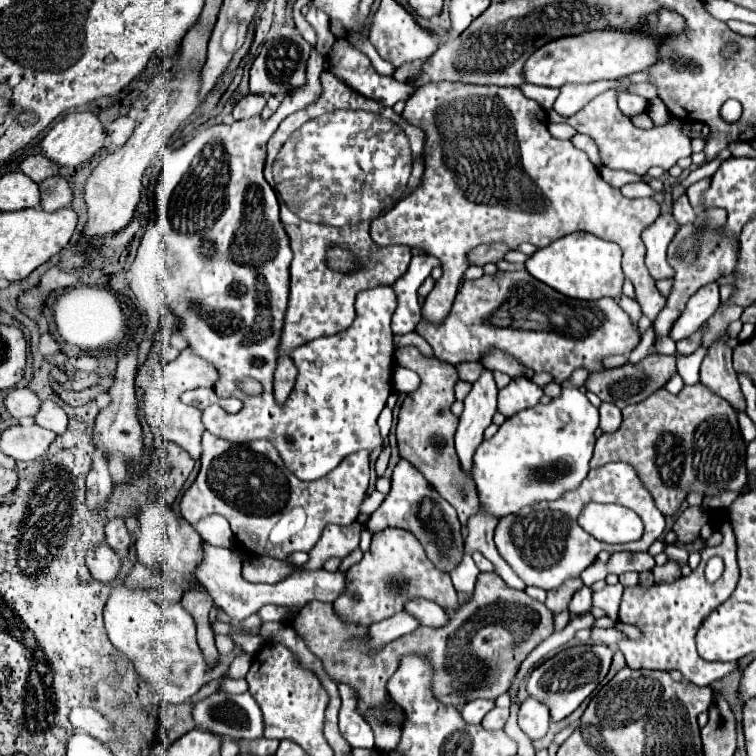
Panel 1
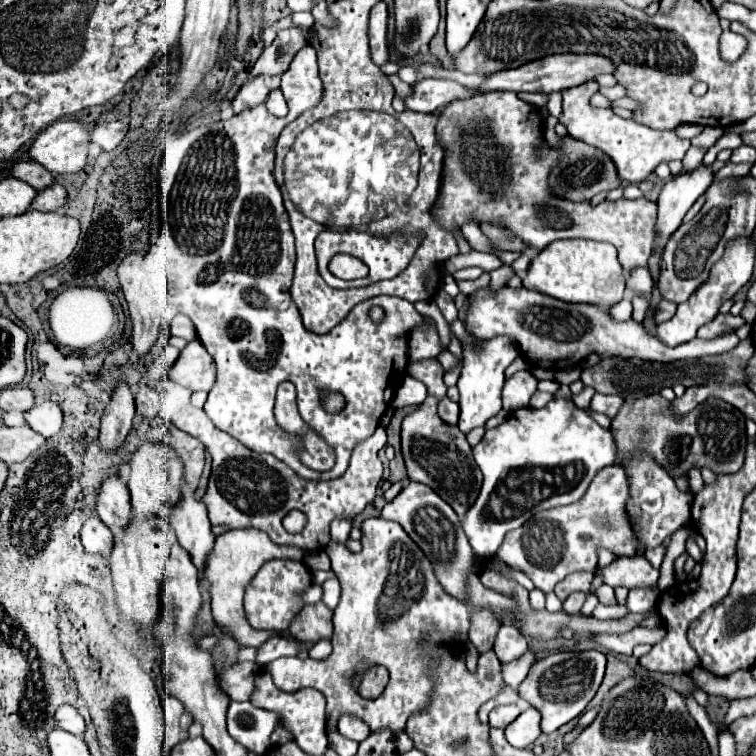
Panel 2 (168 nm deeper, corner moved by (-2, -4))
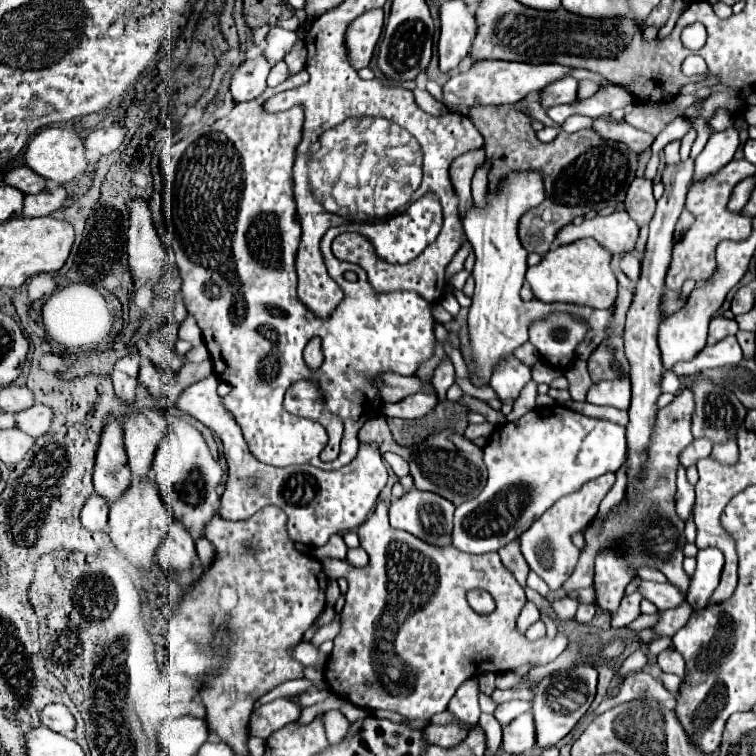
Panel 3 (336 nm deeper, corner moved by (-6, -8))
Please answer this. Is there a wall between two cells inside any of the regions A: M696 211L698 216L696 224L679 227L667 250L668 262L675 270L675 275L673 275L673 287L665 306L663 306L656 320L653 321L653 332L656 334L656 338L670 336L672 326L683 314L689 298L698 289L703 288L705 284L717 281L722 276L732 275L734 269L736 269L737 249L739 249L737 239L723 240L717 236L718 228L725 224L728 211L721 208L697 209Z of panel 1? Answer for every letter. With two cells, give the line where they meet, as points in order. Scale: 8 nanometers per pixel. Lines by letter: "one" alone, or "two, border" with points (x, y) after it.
A: one

